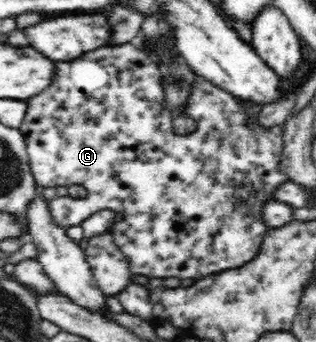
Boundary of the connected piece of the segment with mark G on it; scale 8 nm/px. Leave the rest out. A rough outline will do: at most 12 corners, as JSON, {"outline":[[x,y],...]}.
{"outline":[[132,44],[60,62],[20,132],[66,230],[131,275],[250,262],[284,126],[212,81],[180,136]]}

